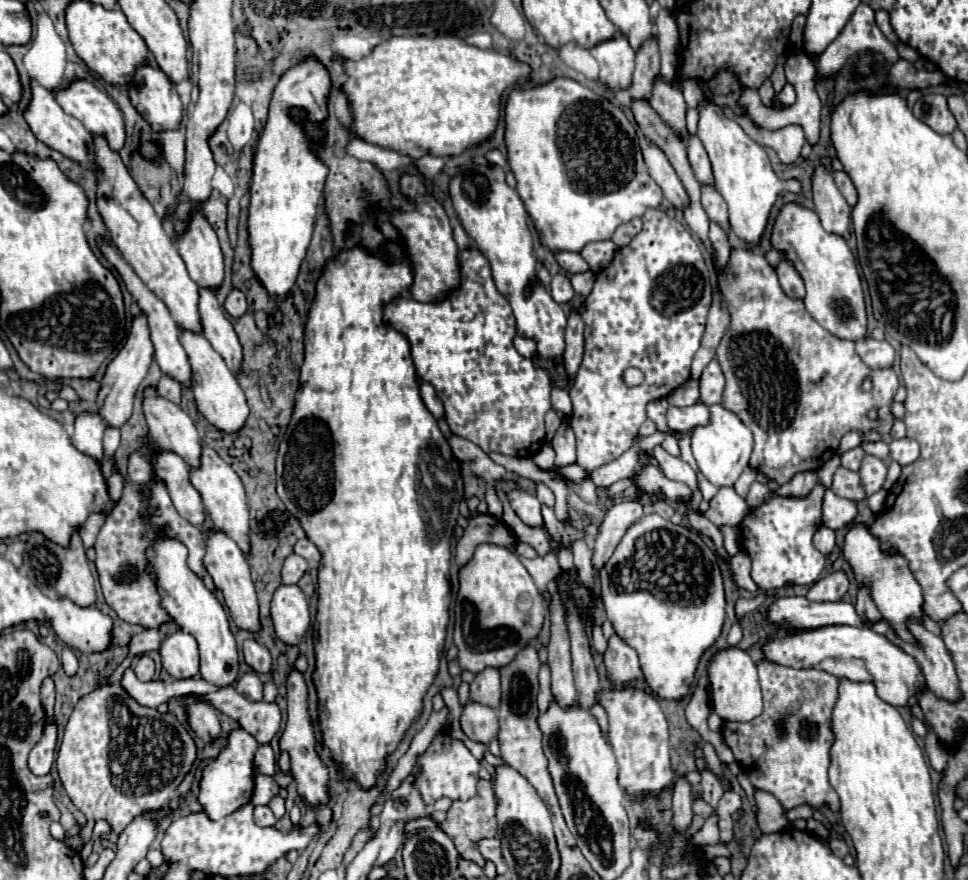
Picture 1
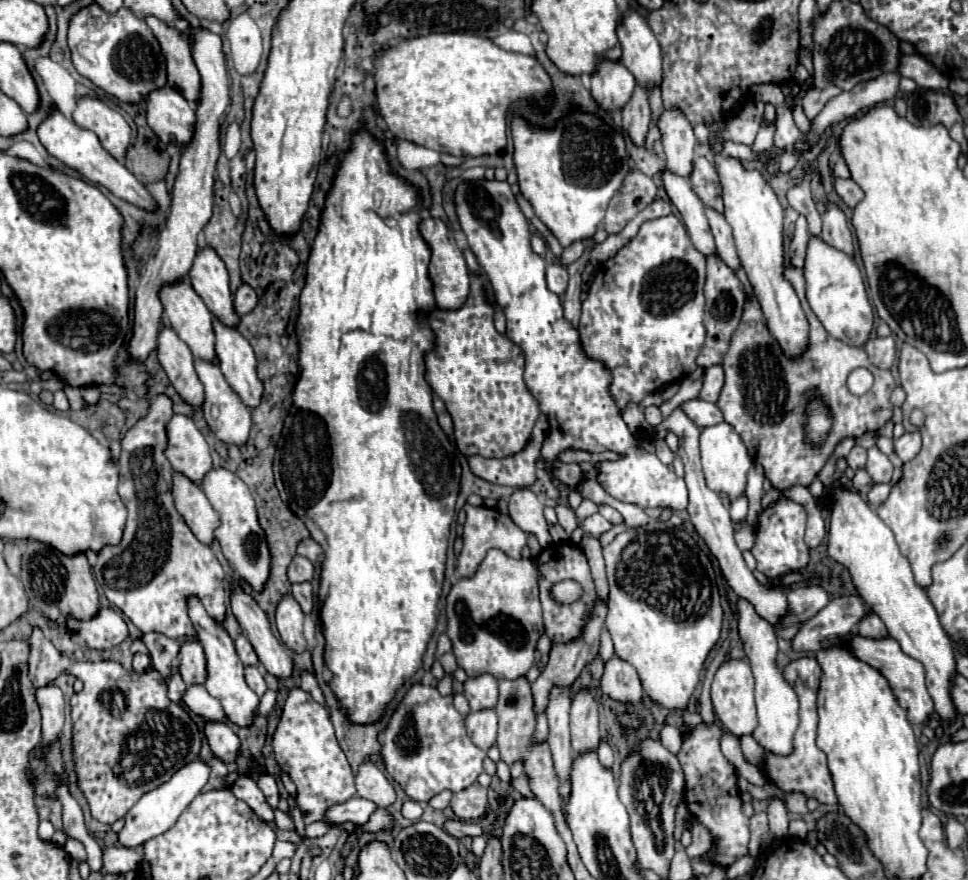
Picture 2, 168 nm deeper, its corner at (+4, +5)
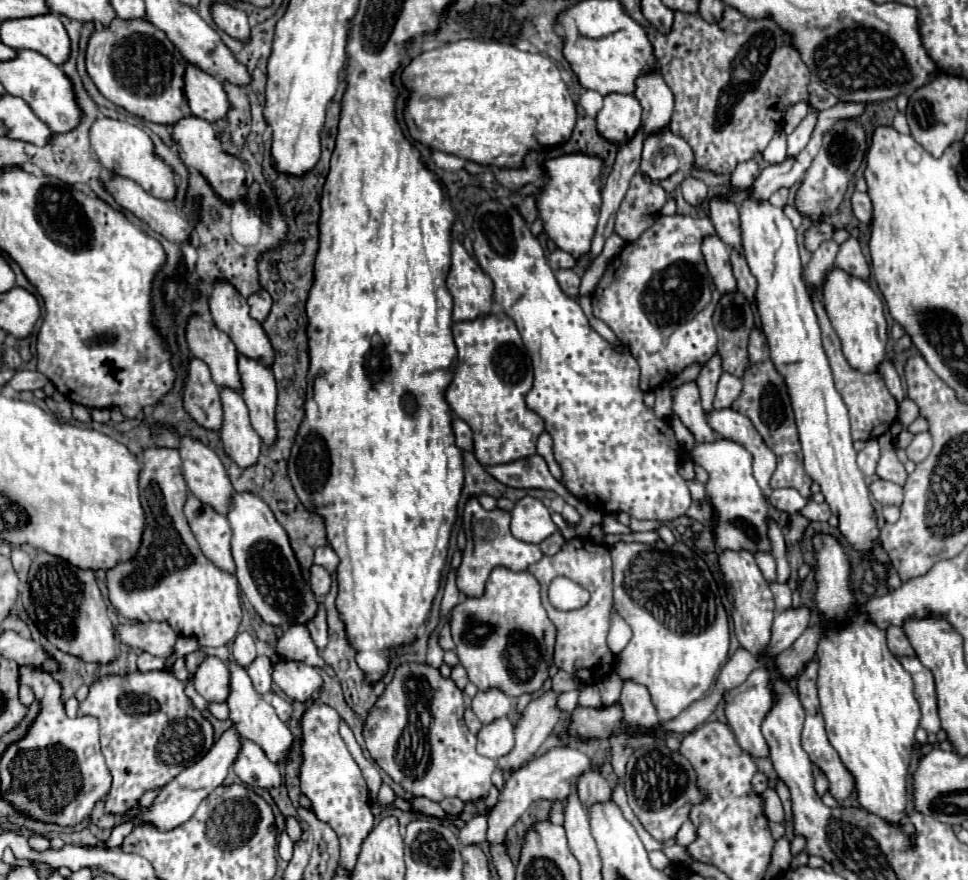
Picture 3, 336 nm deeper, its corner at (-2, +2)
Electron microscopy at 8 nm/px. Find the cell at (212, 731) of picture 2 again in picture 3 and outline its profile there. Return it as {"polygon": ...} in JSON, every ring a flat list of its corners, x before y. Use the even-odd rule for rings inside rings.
{"polygon":[[241,738,241,750,233,764,235,774,241,778,241,782,261,788,273,788,281,782,281,774,277,770,277,764,273,764,267,754,251,740]]}

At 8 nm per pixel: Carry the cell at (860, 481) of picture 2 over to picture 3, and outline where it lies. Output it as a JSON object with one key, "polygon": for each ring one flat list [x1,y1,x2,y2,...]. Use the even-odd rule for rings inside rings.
{"polygon":[[873,480,869,490,873,498,881,504,899,504,903,500,903,488,889,480]]}

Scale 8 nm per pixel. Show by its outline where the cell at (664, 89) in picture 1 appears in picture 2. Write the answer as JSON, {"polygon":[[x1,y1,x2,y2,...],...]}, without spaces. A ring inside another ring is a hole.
{"polygon":[[663,111,663,115,659,117,659,129,663,133,667,169,673,171,673,175,689,177,695,157,695,135,691,123,681,111]]}

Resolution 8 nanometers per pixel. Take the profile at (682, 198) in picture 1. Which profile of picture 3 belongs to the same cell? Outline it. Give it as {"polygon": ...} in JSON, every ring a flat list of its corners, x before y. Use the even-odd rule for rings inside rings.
{"polygon":[[715,234,705,236,703,244,701,244,701,252,705,256,705,264,707,270,717,286,717,290,721,294,725,294,727,290,735,290,737,282,733,278,731,272,731,262,729,262,729,246,723,244,723,240]]}

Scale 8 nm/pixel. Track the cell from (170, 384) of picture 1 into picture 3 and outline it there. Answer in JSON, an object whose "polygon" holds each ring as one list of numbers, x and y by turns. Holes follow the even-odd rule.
{"polygon":[[147,446,141,456,139,472,139,500,145,512,145,530,141,536,141,546,129,562,121,562,107,570,105,584,109,590,111,604,129,620,139,622,167,622,177,634,195,638,201,648,207,646,227,646,237,636,241,624,241,602,237,578,219,566,215,566,201,552,187,520,183,514,183,504,187,498,187,484,181,476,181,458,175,448]]}

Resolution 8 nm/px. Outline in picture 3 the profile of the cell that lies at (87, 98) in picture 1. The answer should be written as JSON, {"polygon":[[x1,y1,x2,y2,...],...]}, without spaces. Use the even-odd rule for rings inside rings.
{"polygon":[[97,118,89,130,91,146,105,170,113,170,125,178,135,180,143,186,149,194,157,198,173,198,175,196,175,176,167,164,153,156,153,142,151,138,135,124,113,120,113,118]]}

